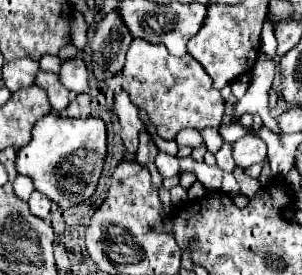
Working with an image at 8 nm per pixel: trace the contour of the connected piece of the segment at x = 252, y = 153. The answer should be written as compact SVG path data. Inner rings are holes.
M243 136L233 144L233 158L237 166L253 166L267 158L267 144L257 136Z

